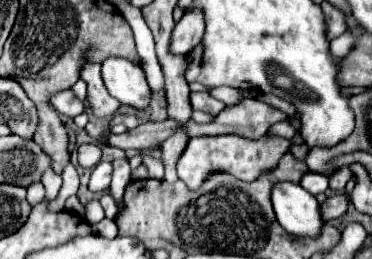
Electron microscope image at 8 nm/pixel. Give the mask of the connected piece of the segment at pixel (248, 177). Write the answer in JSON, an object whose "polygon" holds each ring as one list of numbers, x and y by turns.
{"polygon":[[200,136,200,138,190,138,182,156,178,158,176,170,178,178,190,188,198,190,204,180,212,174,232,174,238,180,244,182,254,182,260,178,260,174,266,174,266,170,272,170,278,166,280,158,290,150,290,140,284,138,260,138,260,140,246,140,242,136]]}

